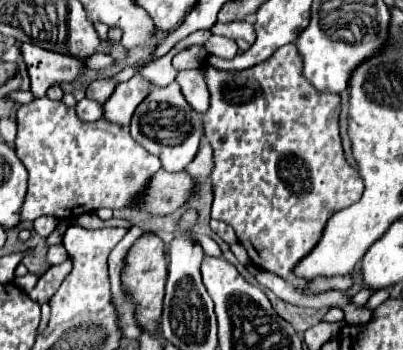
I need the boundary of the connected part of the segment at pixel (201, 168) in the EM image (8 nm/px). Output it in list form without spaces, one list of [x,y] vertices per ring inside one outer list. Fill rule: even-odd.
[[[205,142],[205,146],[199,148],[199,154],[191,160],[191,164],[185,168],[187,174],[191,174],[193,178],[207,178],[211,174],[213,168],[213,150],[211,146]]]

